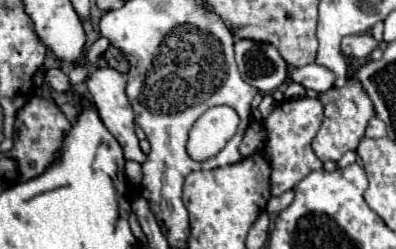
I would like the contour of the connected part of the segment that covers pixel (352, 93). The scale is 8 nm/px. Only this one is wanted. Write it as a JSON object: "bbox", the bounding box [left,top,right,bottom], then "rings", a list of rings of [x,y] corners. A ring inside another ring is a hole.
{"bbox":[312,79,374,161],"rings":[[[356,79],[346,81],[346,85],[340,89],[332,87],[324,93],[318,93],[318,99],[324,105],[324,121],[318,135],[312,141],[312,149],[320,161],[338,161],[346,151],[356,151],[360,139],[364,137],[364,129],[370,117],[374,115],[374,107]]]}

